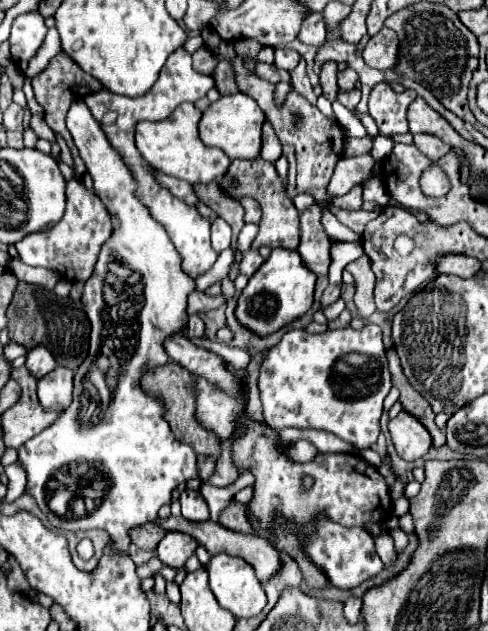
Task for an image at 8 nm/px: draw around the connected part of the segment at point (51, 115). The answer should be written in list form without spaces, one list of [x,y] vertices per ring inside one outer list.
[[[60,52],[60,54],[56,54],[56,56],[50,60],[48,68],[32,80],[32,88],[34,88],[34,94],[36,94],[36,102],[44,108],[44,120],[46,120],[46,124],[48,124],[58,136],[62,136],[62,138],[66,140],[68,148],[72,150],[74,170],[76,170],[78,176],[82,176],[82,174],[86,172],[86,166],[84,166],[84,162],[82,162],[82,158],[80,158],[80,154],[78,154],[78,148],[74,146],[72,136],[70,136],[70,132],[68,132],[68,128],[66,128],[66,114],[68,114],[68,108],[72,106],[72,102],[76,102],[80,96],[98,92],[98,90],[102,90],[104,86],[102,86],[96,78],[92,78],[90,74],[82,72],[80,66],[76,66],[76,62],[68,60],[68,56],[66,56],[64,52]]]

